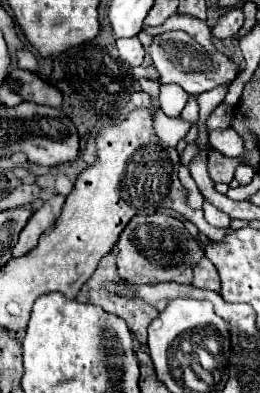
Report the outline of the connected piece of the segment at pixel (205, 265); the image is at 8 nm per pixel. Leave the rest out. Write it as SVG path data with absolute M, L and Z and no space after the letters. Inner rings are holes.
M203 257L193 270L193 286L196 288L205 288L217 293L221 290L219 274L213 263L206 257Z

